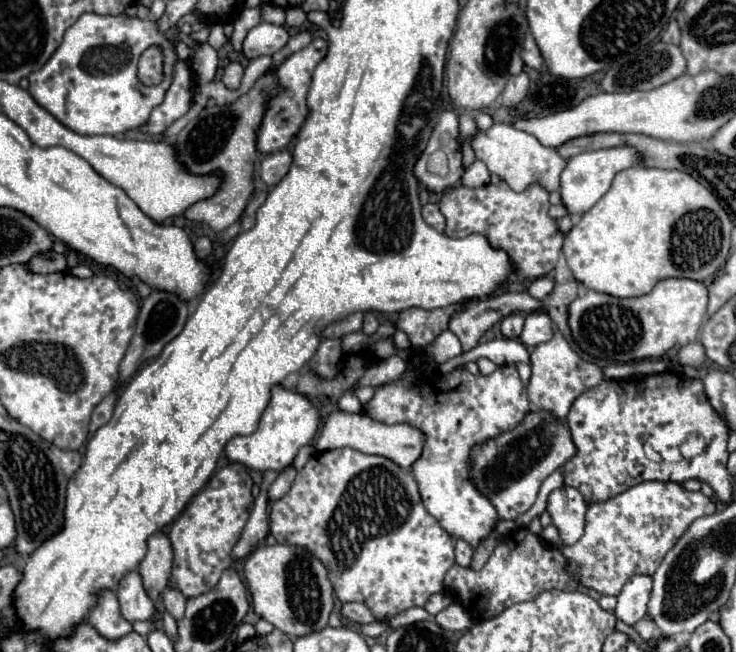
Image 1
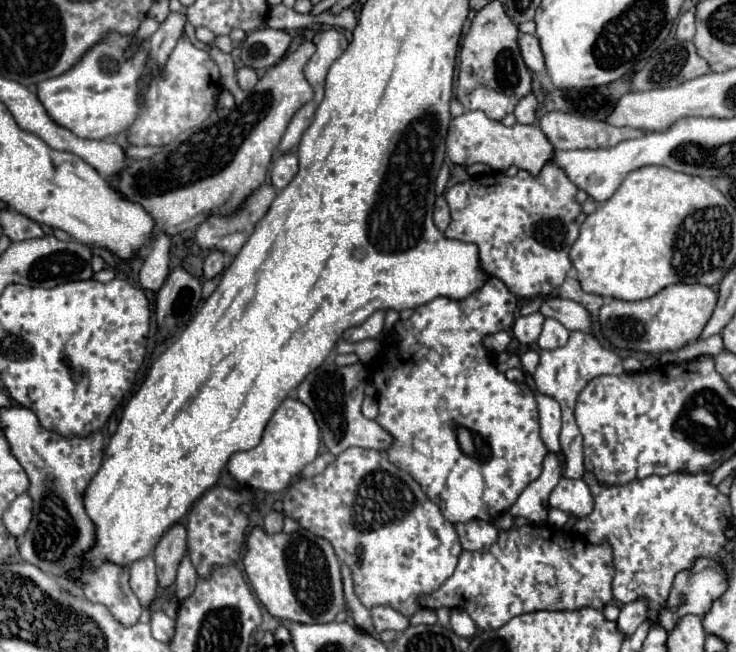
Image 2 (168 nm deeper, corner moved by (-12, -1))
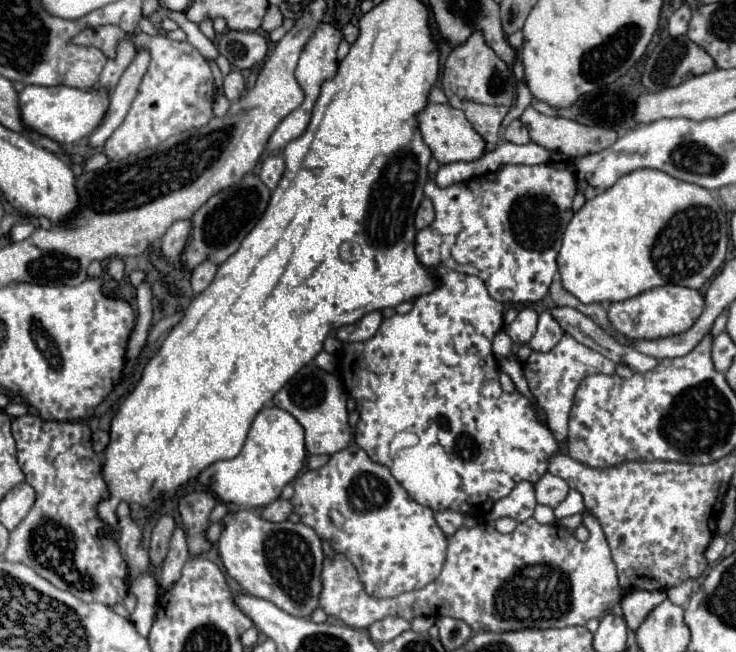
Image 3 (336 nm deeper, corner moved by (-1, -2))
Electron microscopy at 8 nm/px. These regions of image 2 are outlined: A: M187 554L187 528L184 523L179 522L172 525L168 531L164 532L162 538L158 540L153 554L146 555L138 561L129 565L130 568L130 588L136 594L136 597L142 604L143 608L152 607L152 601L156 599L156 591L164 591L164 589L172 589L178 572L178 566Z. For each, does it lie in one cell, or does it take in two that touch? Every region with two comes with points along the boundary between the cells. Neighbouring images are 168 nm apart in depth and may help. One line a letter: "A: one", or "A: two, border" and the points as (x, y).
A: two, border (153, 554), (156, 578), (160, 590)

